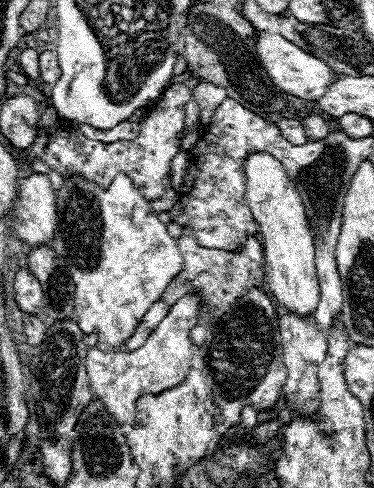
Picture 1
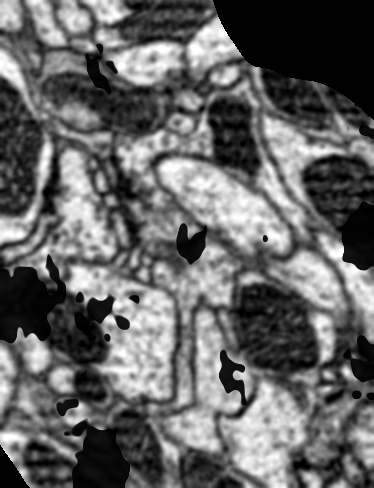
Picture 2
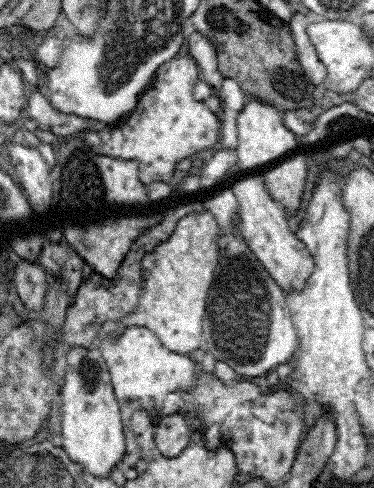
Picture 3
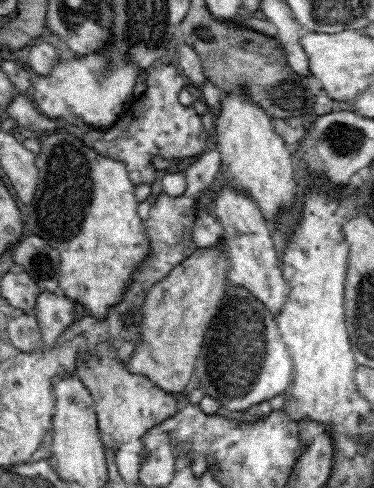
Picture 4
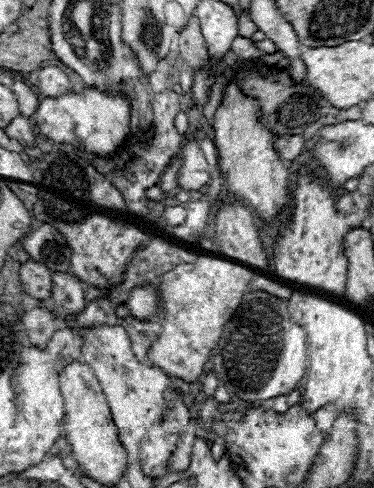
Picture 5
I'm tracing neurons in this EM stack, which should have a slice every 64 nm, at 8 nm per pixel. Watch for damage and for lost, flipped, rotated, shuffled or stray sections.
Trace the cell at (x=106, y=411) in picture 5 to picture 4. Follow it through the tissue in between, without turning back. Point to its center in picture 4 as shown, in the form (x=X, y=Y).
(x=81, y=459)

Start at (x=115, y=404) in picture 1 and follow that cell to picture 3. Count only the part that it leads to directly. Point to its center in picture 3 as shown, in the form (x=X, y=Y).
(x=175, y=282)

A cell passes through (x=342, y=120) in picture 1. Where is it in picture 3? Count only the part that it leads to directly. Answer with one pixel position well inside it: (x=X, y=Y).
(x=373, y=97)

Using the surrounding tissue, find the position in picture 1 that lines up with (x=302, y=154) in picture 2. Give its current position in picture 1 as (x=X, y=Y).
(x=370, y=231)

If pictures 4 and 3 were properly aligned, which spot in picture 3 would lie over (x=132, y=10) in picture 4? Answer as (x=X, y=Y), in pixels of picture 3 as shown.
(x=138, y=2)

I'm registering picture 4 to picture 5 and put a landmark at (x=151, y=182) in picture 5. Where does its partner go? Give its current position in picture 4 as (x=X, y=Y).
(x=147, y=150)

